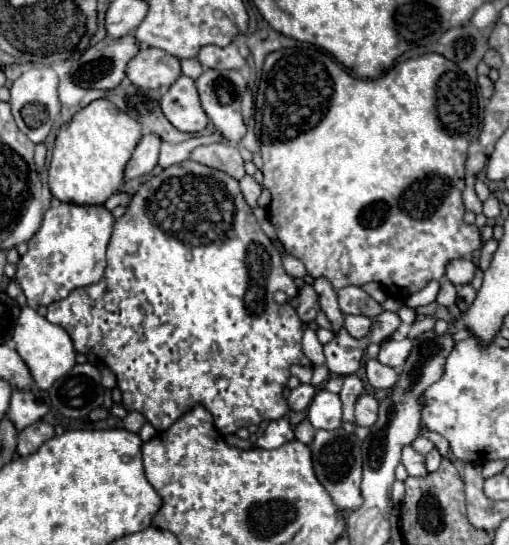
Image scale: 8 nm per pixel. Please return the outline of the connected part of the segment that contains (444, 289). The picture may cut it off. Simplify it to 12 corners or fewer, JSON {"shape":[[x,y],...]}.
{"shape":[[442,280],[436,302],[452,306],[456,302],[456,288],[452,282]]}

